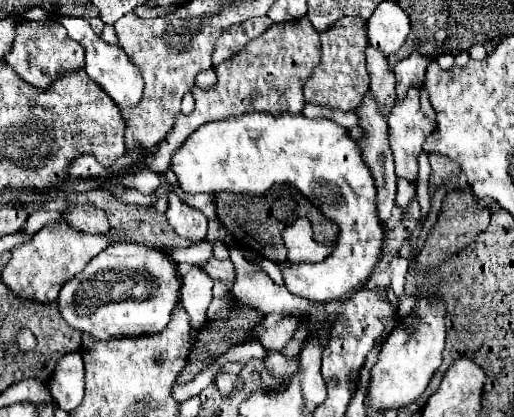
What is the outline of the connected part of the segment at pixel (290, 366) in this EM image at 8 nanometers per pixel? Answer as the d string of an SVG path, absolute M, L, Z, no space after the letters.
M268 351L268 357L264 361L266 361L268 371L280 377L282 381L290 379L290 375L294 375L294 371L298 369L298 357L286 359L280 351Z

